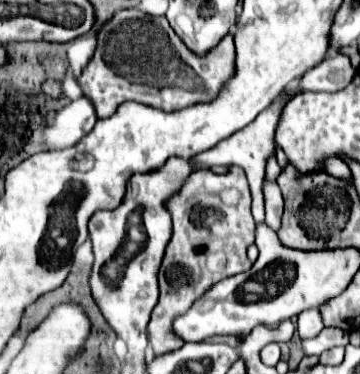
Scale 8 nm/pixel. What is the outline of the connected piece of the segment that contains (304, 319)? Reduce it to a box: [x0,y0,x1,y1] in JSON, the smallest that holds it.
[297,310,323,340]

